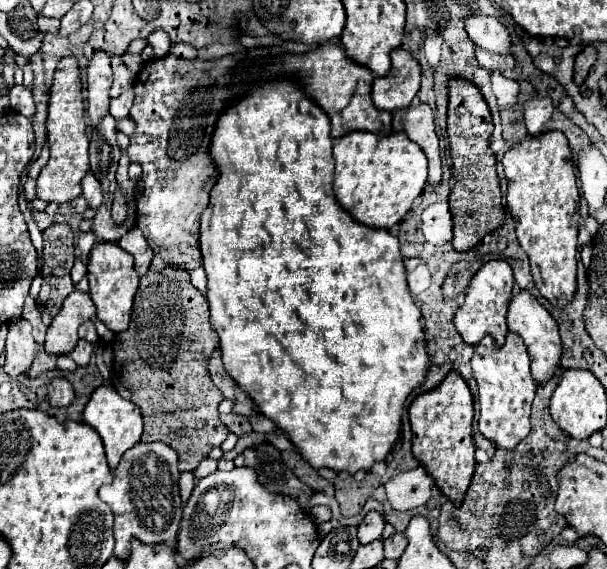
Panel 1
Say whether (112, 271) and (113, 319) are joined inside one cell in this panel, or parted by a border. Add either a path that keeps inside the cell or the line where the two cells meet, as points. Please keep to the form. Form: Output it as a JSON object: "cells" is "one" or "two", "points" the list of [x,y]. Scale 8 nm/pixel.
{"cells":"one","points":[[99,297]]}

